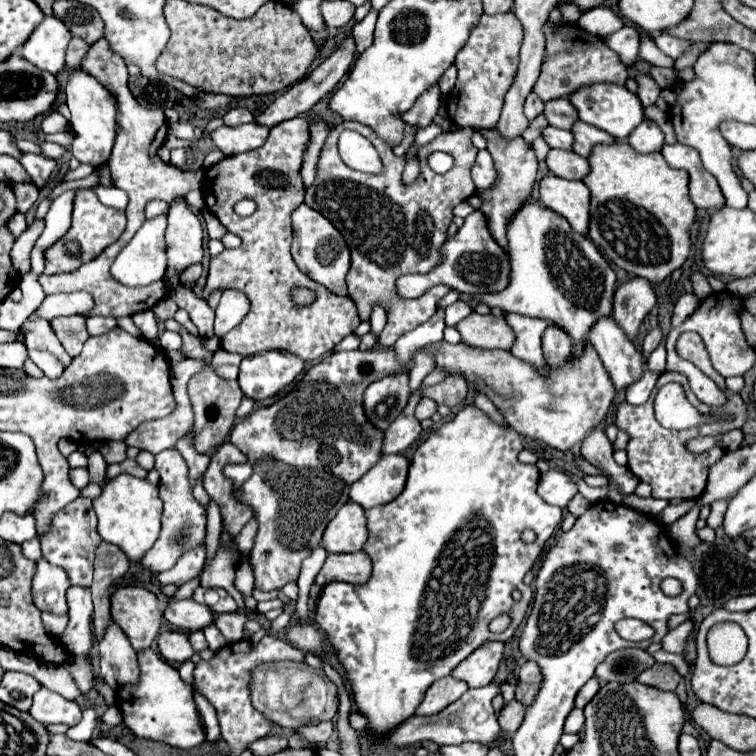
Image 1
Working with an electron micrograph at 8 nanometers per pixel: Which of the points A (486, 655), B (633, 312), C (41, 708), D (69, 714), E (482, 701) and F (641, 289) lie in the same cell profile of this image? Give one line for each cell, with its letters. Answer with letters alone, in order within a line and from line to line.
A
B F
C D
E

